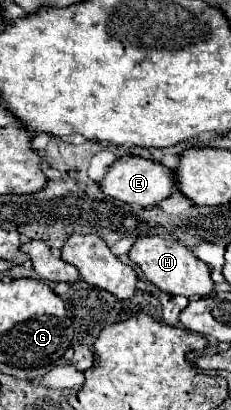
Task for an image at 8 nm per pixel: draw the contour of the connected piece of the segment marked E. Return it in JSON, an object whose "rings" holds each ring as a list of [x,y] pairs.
{"rings":[[[131,156],[127,160],[117,158],[109,170],[105,172],[103,180],[99,180],[99,188],[103,190],[103,194],[125,202],[125,204],[139,204],[139,206],[155,206],[159,204],[163,198],[167,198],[169,194],[177,192],[177,180],[173,176],[173,172],[165,166],[161,166],[159,162],[153,160],[145,160],[141,156]]]}

